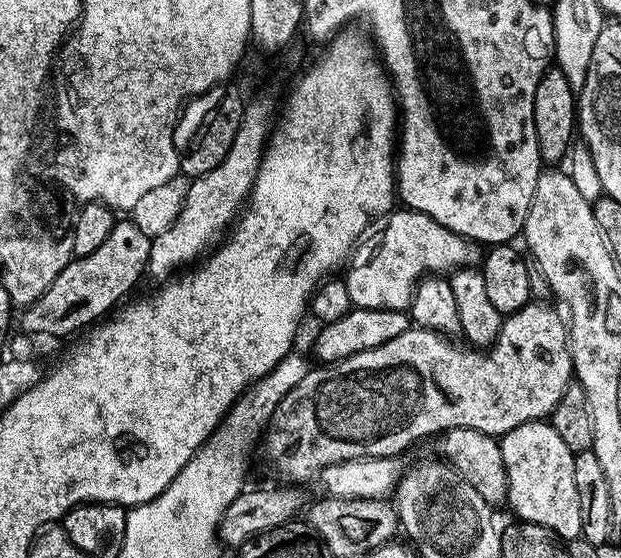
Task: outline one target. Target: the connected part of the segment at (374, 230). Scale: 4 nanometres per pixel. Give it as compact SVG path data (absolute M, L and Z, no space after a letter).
M393 210L380 220L375 220L357 240L346 264L348 276L345 275L343 281L346 290L350 290L350 298L355 307L402 312L411 305L412 296L416 293L416 286L421 280L433 274L451 274L467 264L476 266L481 260L481 245L469 243L458 234L446 230L446 226L438 226L434 218L411 210Z

